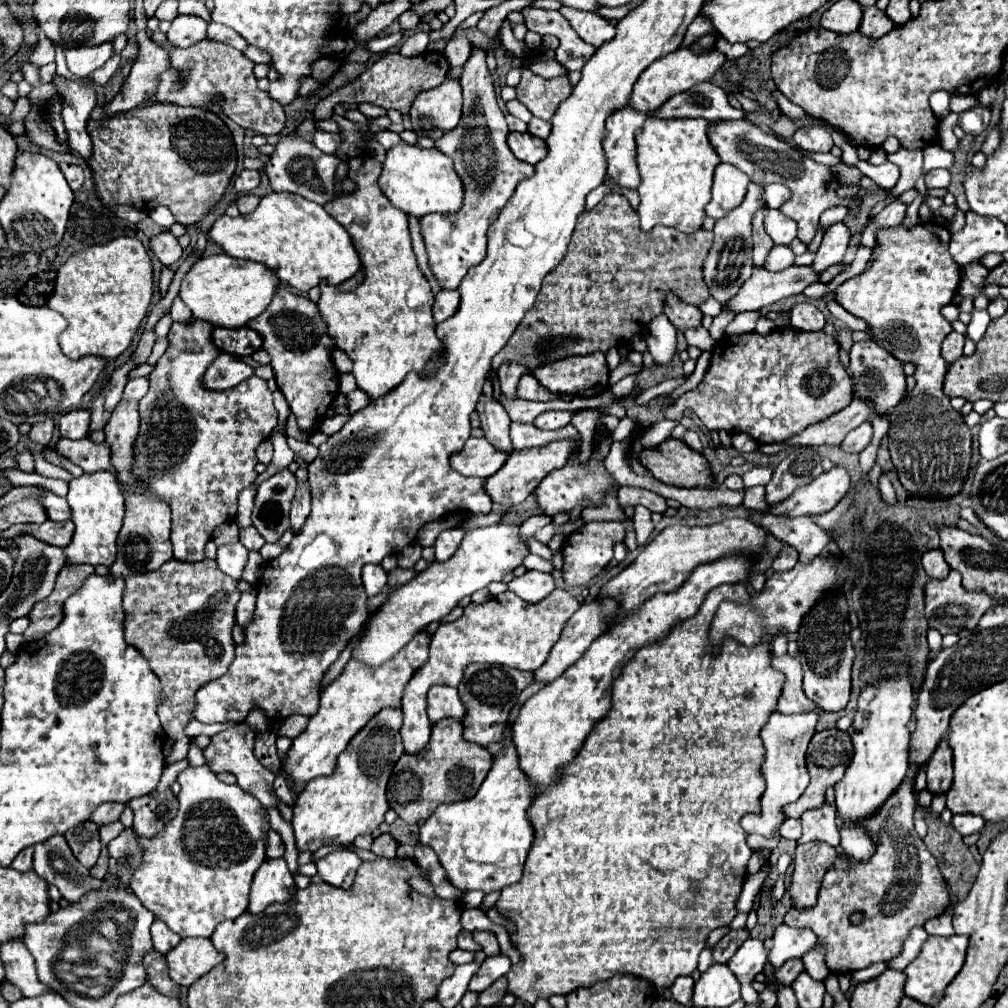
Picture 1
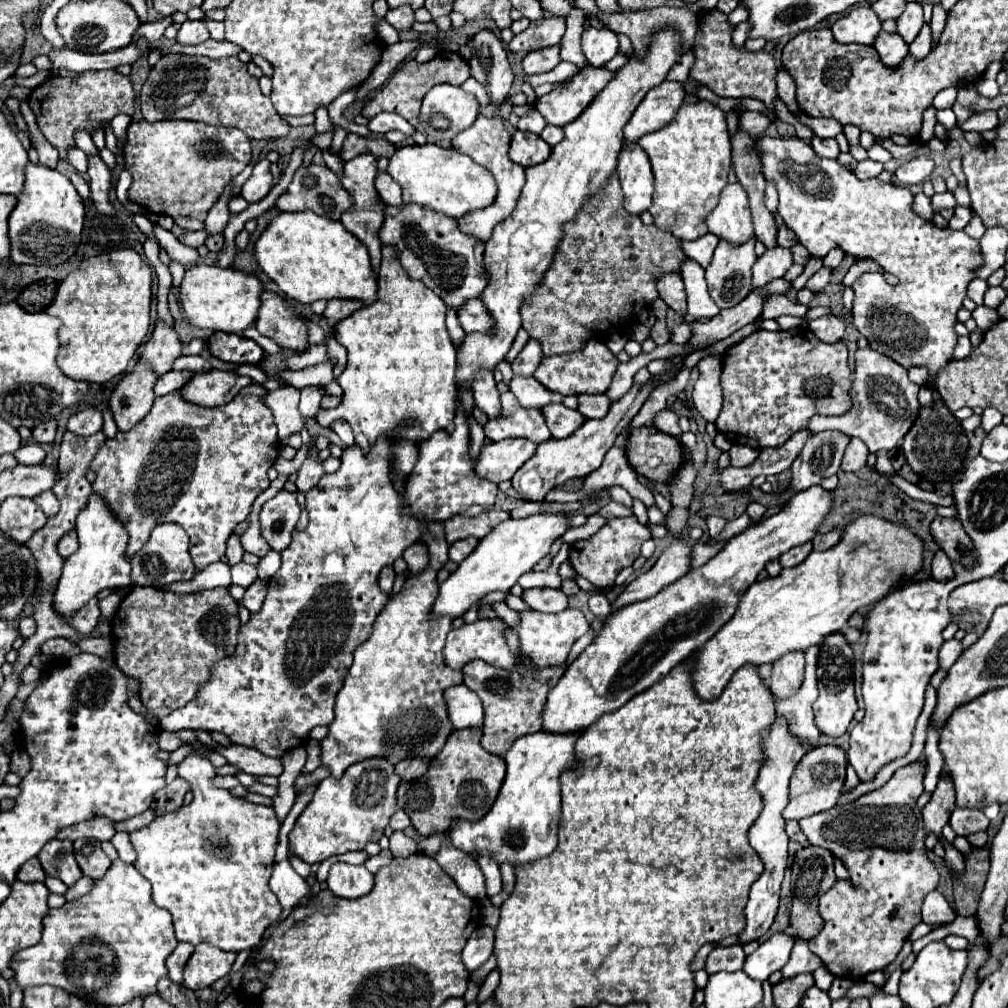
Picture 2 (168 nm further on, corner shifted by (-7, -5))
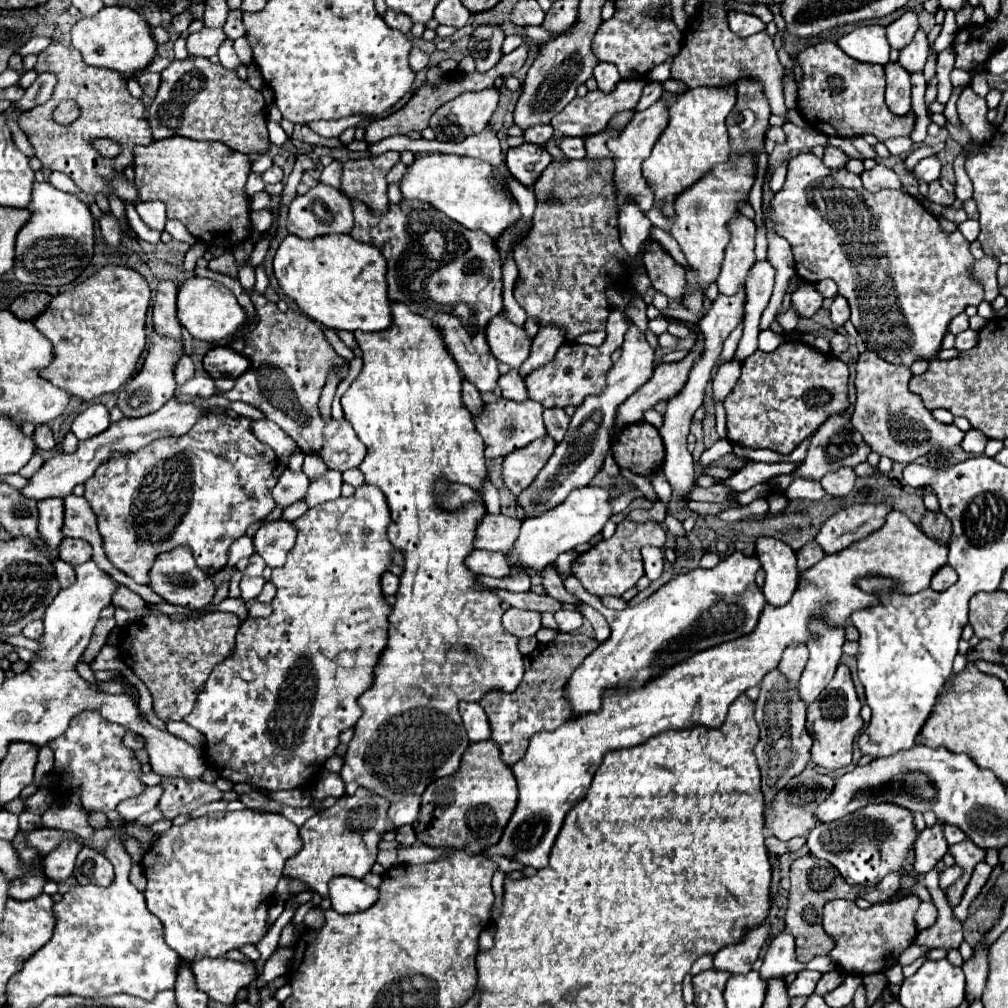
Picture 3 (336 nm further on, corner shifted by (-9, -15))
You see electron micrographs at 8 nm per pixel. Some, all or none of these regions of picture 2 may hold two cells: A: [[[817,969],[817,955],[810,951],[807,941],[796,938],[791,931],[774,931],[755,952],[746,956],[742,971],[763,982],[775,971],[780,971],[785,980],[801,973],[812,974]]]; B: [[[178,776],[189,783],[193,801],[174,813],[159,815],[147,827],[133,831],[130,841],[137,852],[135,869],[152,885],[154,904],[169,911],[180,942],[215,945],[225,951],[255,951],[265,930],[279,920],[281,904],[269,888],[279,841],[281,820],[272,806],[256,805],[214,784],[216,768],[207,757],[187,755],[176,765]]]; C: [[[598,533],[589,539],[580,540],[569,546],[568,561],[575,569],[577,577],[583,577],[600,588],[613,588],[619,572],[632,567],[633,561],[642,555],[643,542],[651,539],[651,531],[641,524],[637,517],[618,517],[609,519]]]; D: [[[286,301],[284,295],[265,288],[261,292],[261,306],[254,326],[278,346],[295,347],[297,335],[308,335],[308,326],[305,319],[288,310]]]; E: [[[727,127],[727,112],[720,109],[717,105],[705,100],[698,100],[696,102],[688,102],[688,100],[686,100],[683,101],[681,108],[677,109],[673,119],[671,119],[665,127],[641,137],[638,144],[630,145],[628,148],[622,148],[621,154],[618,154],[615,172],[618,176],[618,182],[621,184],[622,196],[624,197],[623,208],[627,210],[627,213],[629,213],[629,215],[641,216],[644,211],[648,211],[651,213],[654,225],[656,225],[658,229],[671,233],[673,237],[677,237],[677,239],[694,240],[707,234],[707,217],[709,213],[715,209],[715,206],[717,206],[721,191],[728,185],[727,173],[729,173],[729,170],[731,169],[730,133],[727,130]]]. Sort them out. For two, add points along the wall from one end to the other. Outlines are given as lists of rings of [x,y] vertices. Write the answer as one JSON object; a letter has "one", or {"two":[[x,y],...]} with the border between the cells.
{"A":{"two":[[795,937],[788,961],[780,971]]},"B":"one","C":"one","D":"one","E":{"two":[[638,143],[648,159],[653,177],[653,190],[648,210]]}}

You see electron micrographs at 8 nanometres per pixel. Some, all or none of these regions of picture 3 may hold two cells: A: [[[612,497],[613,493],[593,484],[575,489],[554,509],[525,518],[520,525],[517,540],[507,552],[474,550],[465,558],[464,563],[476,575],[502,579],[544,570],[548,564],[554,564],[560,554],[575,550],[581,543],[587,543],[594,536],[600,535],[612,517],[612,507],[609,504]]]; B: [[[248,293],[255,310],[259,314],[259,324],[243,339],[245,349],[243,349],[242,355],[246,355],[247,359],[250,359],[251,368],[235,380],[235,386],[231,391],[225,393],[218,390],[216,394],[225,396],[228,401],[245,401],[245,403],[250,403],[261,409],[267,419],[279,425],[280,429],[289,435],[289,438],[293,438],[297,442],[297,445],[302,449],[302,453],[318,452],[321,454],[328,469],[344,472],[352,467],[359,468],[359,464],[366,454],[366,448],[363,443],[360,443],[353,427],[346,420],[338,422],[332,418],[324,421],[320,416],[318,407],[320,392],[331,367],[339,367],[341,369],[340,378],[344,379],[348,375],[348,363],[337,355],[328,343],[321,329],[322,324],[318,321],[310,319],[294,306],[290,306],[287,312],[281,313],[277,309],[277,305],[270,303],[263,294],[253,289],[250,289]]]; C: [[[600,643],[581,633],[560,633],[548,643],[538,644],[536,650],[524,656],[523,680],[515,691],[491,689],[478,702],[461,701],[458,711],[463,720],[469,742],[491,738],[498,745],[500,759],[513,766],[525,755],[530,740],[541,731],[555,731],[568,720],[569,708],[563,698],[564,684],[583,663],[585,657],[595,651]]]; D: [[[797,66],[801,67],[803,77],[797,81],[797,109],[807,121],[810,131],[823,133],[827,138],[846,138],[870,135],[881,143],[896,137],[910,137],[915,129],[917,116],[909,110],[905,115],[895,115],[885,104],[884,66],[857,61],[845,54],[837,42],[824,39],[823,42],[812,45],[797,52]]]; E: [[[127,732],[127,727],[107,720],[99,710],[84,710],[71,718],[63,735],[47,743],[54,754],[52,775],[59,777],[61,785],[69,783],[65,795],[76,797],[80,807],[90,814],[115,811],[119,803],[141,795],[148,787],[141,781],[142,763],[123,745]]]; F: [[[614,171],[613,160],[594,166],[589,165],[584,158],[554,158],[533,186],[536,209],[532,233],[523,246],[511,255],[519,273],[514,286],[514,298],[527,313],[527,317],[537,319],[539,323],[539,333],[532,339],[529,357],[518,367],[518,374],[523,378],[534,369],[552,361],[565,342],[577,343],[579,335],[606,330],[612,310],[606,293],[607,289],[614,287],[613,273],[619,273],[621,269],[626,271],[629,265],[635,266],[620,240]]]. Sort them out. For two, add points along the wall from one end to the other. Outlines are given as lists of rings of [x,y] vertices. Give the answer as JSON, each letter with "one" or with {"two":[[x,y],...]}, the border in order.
{"A":{"two":[[504,552],[503,557],[508,569],[502,578]]},"B":"one","C":{"two":[[478,702],[488,720],[491,737]]},"D":"one","E":"one","F":{"two":[[539,328],[547,325],[555,326],[562,331],[565,341]]}}

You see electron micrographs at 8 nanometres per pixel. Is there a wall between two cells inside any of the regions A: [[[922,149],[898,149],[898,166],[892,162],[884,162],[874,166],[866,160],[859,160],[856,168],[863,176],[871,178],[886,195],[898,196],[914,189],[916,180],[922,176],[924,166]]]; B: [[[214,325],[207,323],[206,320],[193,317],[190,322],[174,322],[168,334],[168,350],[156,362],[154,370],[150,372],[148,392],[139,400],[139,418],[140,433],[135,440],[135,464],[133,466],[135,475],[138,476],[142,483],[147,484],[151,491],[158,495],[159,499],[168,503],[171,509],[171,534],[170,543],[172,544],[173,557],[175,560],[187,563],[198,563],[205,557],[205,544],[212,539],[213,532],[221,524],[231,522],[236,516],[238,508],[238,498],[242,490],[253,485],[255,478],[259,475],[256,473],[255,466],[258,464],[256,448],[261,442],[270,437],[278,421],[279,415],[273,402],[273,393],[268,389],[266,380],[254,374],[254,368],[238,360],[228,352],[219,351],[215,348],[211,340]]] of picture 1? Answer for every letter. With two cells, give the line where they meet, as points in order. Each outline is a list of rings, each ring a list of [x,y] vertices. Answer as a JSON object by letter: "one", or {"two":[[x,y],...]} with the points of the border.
{"A":{"two":[[898,166],[899,176],[897,181],[891,188],[882,189]]},"B":{"two":[[219,351],[204,372],[202,383],[207,388],[226,389],[253,375]]}}

